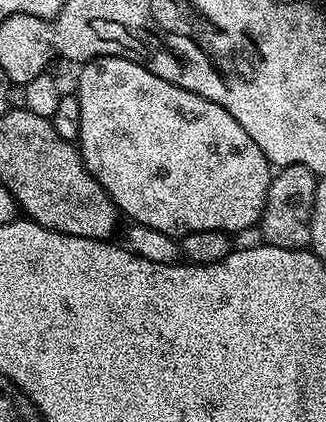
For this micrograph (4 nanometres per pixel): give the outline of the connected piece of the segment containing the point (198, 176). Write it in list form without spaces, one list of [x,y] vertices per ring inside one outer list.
[[[100,56],[97,60],[87,61],[81,68],[84,69],[81,70],[80,77],[76,80],[74,94],[78,98],[78,107],[82,110],[78,147],[80,156],[84,159],[84,169],[102,185],[106,194],[110,194],[117,209],[129,221],[142,226],[154,226],[154,230],[162,230],[167,236],[173,238],[198,230],[218,230],[237,234],[236,232],[244,232],[247,228],[255,229],[259,225],[260,216],[264,212],[268,187],[274,175],[274,168],[269,164],[266,154],[262,154],[258,142],[254,142],[254,138],[250,138],[250,134],[246,134],[246,130],[242,130],[242,126],[238,126],[236,119],[230,114],[226,114],[226,110],[222,110],[222,106],[218,106],[190,90],[182,90],[182,86],[174,86],[170,82],[166,82],[166,78],[158,78],[158,74],[150,74],[150,70],[146,70],[142,66],[138,66],[138,62],[130,62],[126,58]]]

